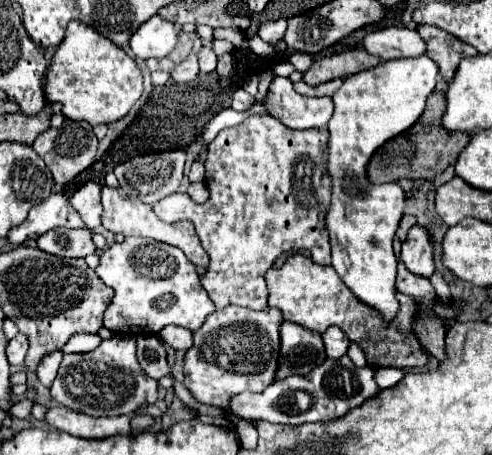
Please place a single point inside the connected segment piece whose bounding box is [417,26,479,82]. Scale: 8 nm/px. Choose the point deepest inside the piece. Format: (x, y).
(446, 51)

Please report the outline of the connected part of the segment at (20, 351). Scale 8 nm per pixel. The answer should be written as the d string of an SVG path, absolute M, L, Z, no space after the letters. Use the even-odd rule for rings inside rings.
M17 334L17 336L9 342L9 346L7 346L7 360L9 360L9 364L13 364L13 366L21 366L23 360L25 360L27 348L29 348L29 340L27 340L27 336Z

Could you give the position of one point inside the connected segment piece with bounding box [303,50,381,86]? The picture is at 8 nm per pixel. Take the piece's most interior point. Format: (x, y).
(339, 65)

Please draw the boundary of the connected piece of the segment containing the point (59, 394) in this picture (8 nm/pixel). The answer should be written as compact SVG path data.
M115 334L109 340L103 340L95 350L83 352L83 354L63 354L57 378L51 386L51 398L57 400L61 406L71 408L75 412L83 412L89 416L123 416L131 414L139 406L153 404L157 400L157 382L151 380L137 362L135 356L137 350L137 338L135 336L119 336Z

